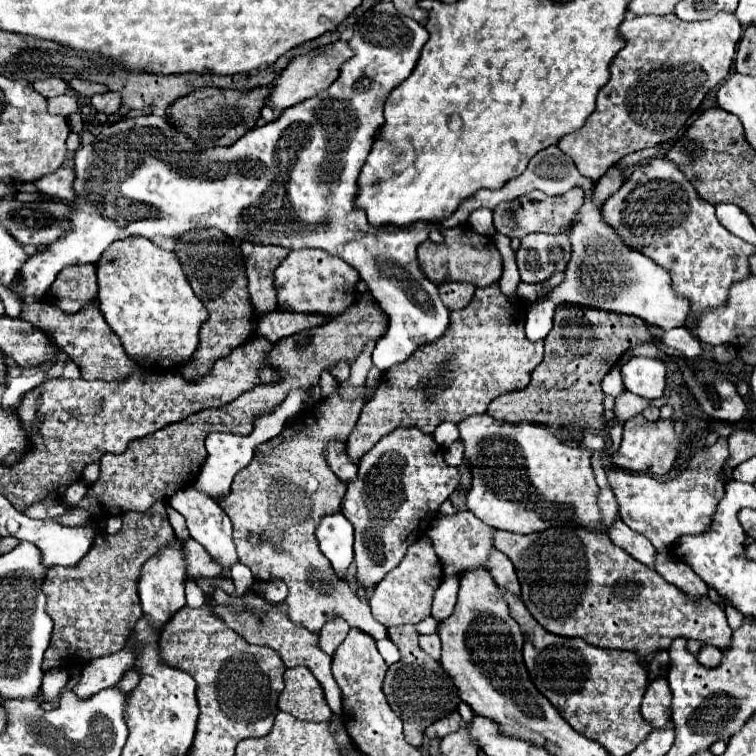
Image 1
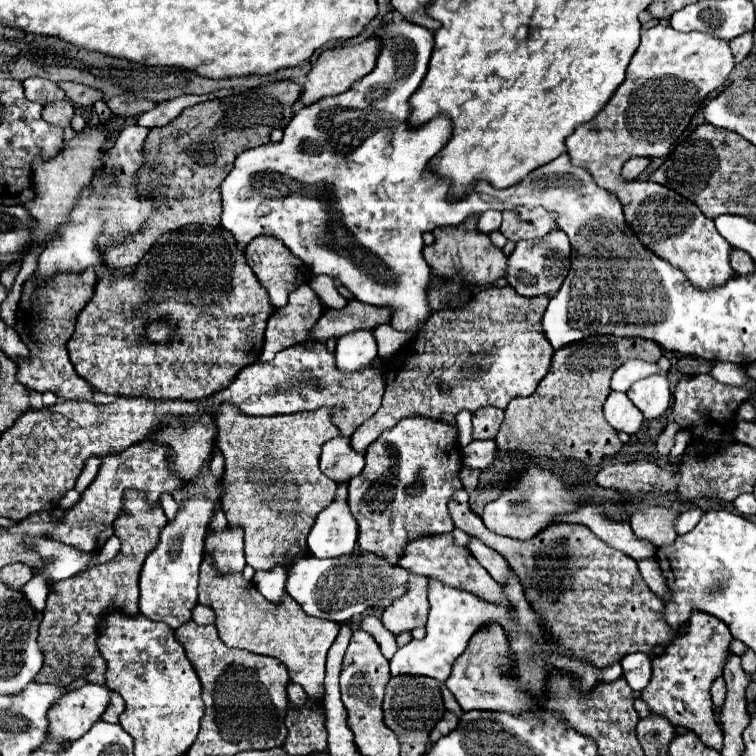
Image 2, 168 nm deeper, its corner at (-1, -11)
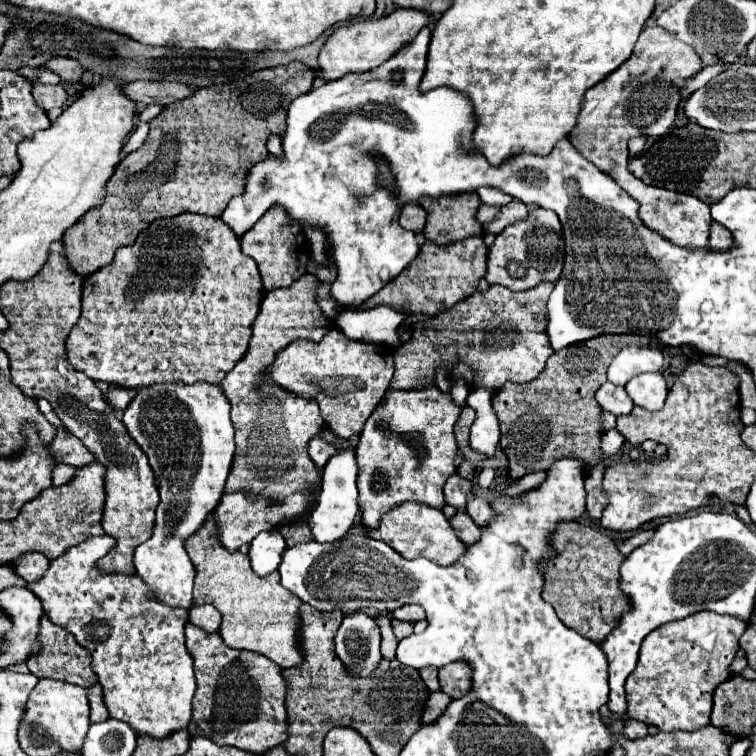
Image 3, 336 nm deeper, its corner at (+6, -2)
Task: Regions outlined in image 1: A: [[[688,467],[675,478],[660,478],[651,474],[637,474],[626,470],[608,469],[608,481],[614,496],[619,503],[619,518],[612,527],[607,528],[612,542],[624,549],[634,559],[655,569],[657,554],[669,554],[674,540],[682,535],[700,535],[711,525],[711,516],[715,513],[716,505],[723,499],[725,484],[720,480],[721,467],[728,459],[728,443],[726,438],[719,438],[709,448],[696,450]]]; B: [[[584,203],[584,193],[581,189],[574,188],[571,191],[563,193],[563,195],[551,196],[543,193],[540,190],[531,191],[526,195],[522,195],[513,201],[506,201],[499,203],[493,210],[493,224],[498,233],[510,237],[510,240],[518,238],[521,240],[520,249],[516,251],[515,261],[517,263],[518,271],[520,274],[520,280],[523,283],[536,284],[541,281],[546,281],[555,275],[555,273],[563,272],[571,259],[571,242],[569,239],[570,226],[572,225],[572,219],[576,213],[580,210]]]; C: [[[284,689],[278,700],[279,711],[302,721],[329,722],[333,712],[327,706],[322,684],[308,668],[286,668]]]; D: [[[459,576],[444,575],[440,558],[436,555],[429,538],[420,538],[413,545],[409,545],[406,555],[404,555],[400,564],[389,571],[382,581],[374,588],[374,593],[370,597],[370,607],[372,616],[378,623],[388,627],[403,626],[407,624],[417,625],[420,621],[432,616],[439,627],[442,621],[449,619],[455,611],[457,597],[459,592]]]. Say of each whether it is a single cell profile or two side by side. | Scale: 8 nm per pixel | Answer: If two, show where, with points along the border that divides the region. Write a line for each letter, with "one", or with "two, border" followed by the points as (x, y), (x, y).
A: two, border (618, 518), (621, 518), (633, 530), (639, 532), (653, 546), (657, 553)
B: two, border (566, 232), (555, 232), (553, 234), (531, 232), (521, 240)
C: one
D: two, border (444, 575), (431, 595), (431, 615)

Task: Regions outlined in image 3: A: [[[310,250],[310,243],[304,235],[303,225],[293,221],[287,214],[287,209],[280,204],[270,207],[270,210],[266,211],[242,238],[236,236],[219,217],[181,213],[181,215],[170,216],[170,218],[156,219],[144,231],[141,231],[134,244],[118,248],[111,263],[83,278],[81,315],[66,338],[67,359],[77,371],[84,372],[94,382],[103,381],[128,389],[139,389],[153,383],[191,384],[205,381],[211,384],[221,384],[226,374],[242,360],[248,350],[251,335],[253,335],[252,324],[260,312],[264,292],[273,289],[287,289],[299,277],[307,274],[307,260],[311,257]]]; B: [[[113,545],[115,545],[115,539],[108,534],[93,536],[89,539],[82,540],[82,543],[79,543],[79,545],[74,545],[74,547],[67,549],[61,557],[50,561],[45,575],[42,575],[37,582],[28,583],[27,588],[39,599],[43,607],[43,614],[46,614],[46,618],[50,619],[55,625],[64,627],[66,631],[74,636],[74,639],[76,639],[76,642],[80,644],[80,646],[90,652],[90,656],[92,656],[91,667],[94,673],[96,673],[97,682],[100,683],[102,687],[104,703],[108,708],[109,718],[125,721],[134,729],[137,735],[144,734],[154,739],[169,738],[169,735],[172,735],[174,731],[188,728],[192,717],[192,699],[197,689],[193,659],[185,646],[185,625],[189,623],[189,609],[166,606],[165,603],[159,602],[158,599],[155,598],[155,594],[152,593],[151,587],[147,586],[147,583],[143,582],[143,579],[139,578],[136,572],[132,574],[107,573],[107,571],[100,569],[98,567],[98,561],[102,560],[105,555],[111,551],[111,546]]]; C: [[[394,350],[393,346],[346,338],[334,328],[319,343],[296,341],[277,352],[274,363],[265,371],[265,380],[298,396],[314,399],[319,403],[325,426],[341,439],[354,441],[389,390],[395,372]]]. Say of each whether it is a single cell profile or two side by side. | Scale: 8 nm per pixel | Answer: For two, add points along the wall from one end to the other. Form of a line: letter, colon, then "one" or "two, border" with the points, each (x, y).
A: two, border (240, 238), (241, 250), (254, 261), (264, 291)
B: one
C: one

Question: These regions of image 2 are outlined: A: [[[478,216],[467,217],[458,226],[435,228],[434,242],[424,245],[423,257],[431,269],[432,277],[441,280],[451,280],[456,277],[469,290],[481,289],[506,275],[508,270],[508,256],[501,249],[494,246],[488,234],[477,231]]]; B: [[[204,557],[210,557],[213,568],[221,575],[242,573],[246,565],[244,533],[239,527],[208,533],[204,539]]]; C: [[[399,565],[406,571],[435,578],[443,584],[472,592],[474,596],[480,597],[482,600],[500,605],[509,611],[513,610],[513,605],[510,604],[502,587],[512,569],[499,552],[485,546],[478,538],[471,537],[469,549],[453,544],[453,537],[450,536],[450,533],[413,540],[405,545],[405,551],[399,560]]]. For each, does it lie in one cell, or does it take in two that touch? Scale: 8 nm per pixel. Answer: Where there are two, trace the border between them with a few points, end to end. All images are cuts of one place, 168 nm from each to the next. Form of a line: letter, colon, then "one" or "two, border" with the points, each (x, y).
A: one
B: one
C: two, border (468, 549), (482, 567), (496, 581), (502, 584)

